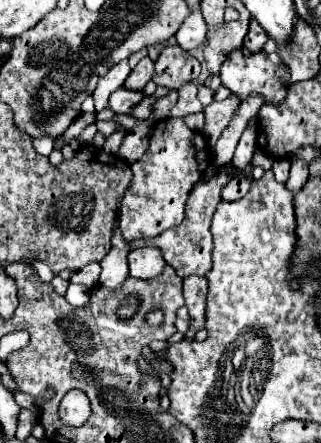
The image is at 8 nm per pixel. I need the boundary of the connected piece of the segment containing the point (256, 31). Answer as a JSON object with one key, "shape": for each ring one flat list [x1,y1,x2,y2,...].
{"shape":[[250,19,250,31,248,31,246,39,244,39,244,47,250,53,260,53,266,41,268,41,266,31,260,27,260,23,256,23,256,19]]}

